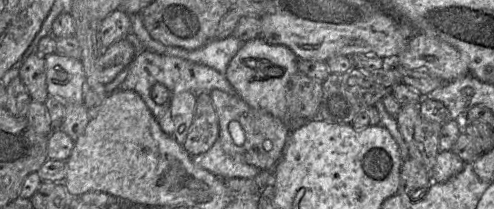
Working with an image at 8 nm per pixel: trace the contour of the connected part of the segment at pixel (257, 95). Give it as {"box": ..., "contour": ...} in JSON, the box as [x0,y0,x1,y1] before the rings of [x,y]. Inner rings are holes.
{"box":[225,37,298,120],"contour":[[[259,37],[242,45],[228,64],[225,78],[235,93],[248,105],[284,120],[287,108],[286,93],[291,77],[298,72],[298,60],[289,48],[267,44]]]}

